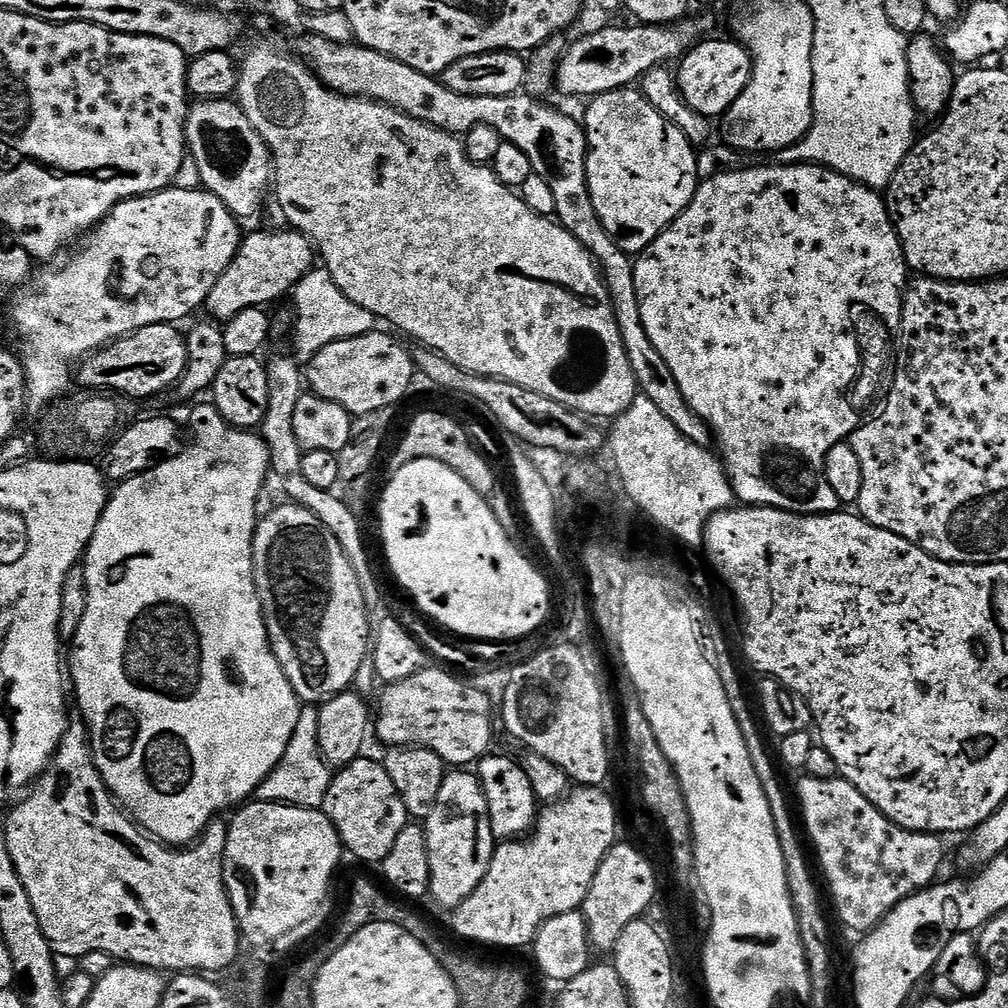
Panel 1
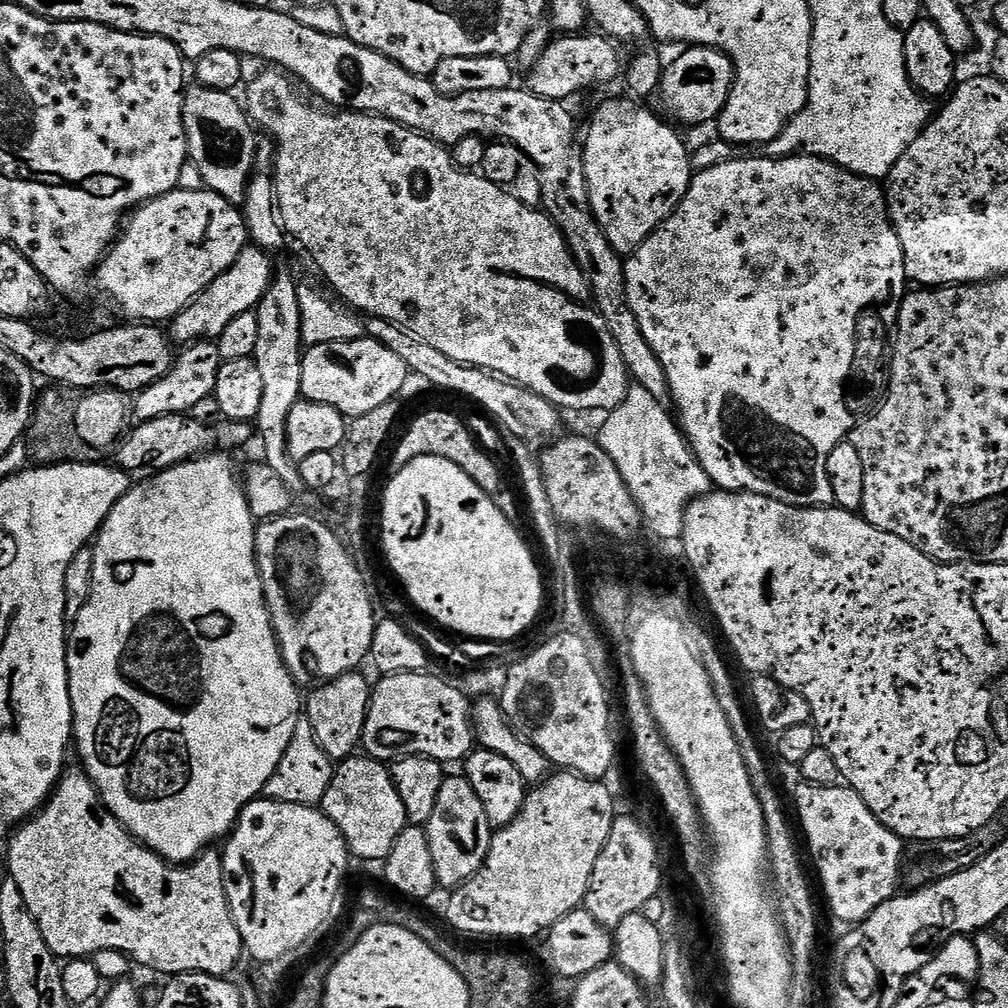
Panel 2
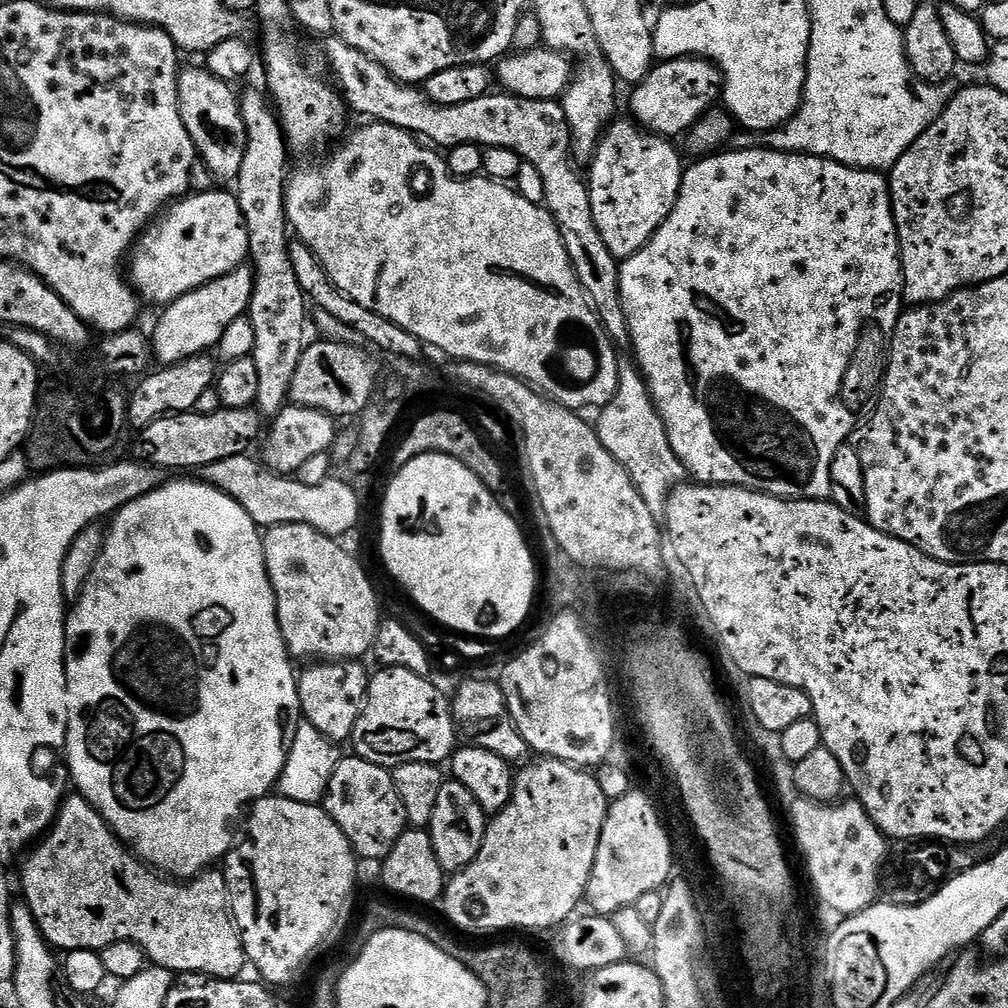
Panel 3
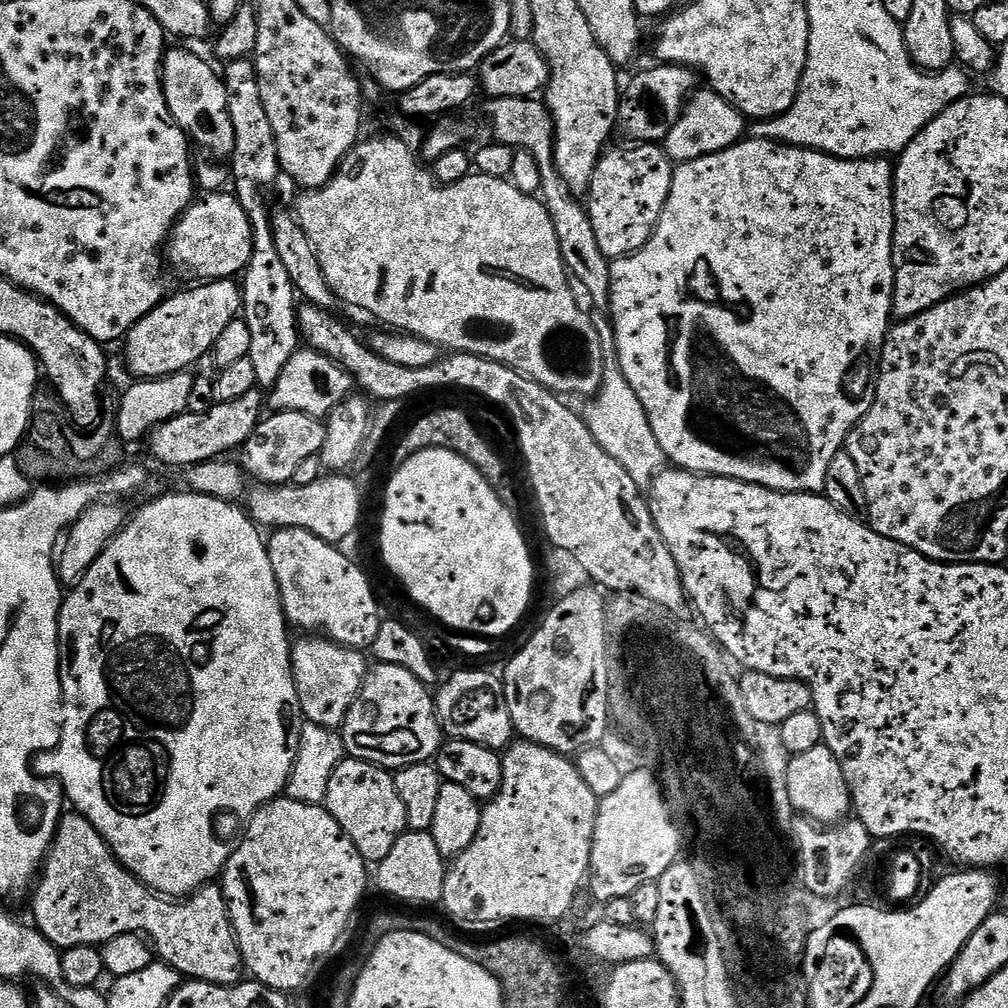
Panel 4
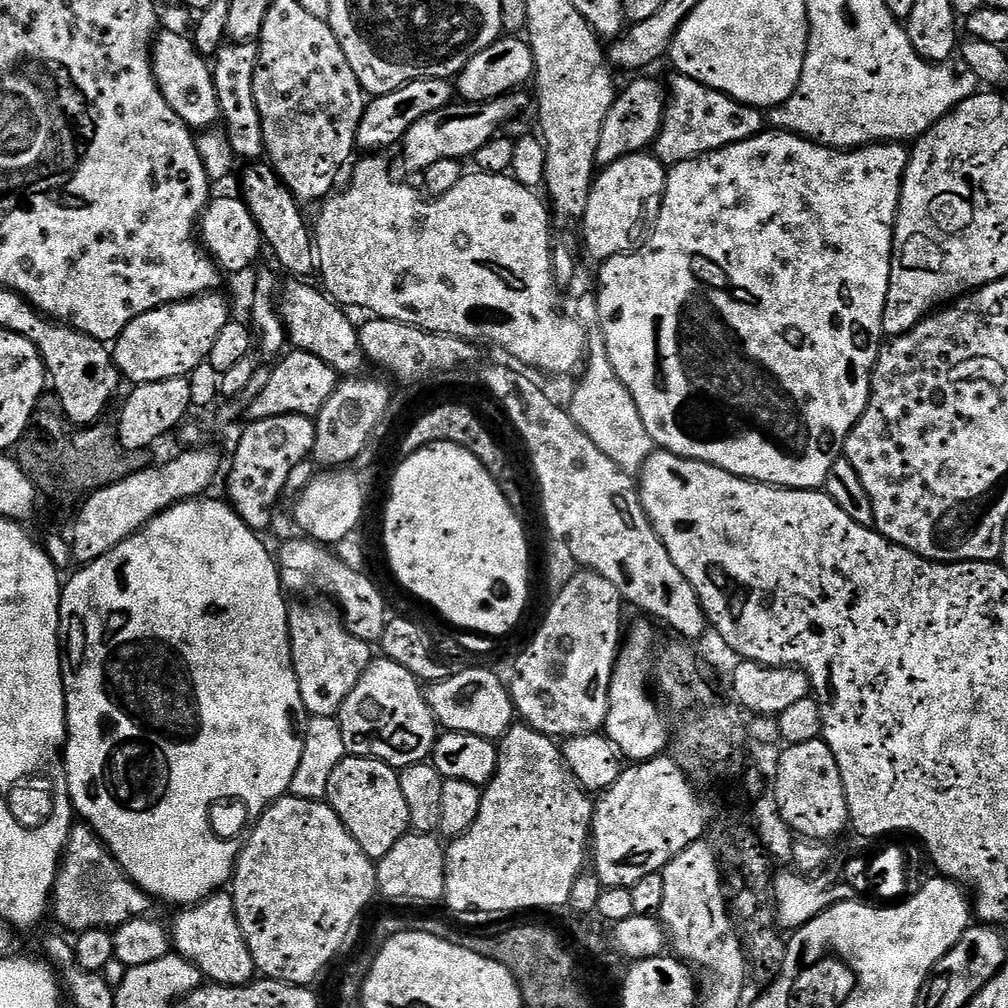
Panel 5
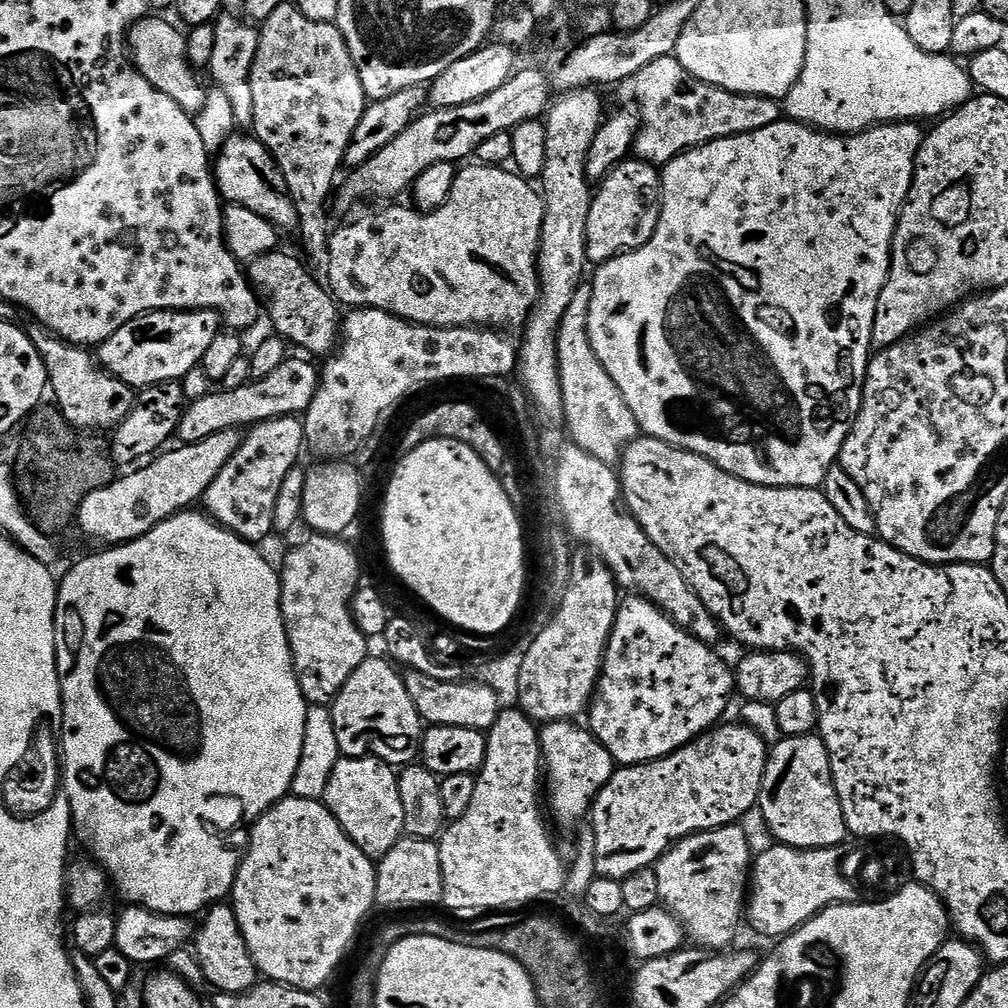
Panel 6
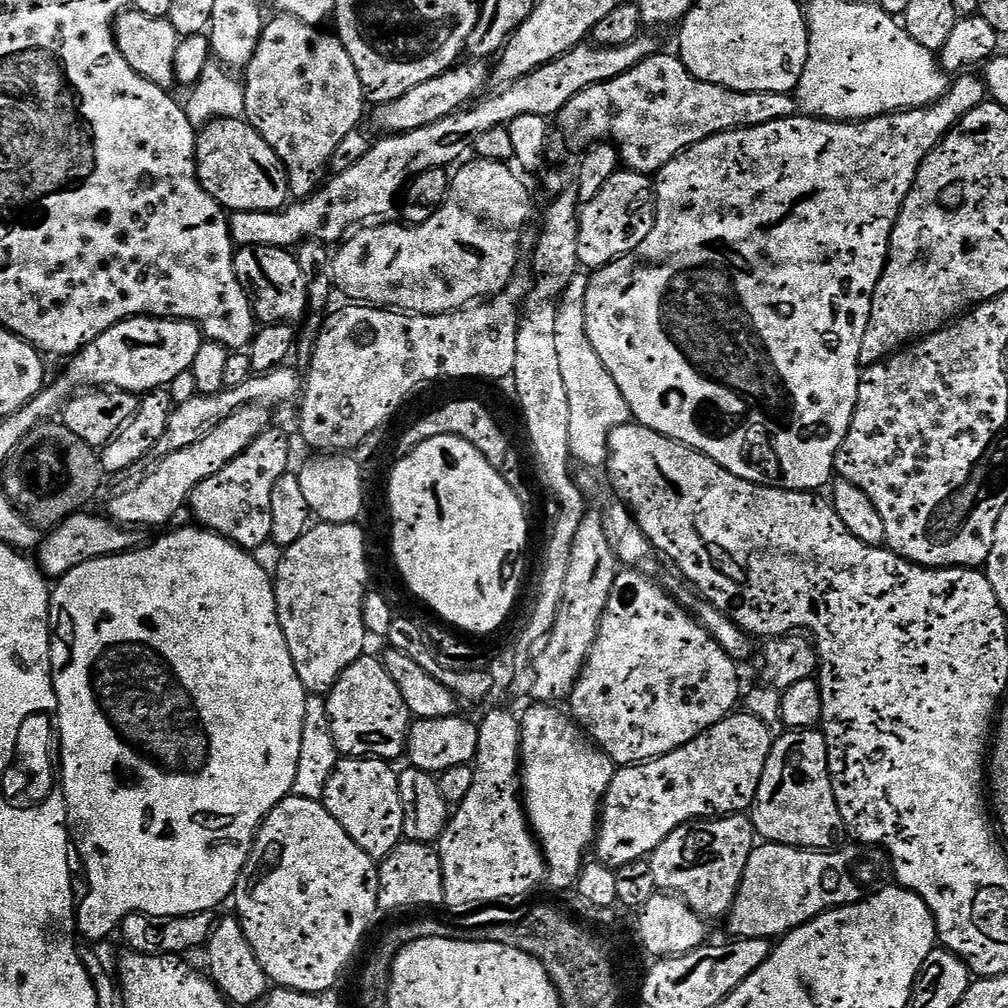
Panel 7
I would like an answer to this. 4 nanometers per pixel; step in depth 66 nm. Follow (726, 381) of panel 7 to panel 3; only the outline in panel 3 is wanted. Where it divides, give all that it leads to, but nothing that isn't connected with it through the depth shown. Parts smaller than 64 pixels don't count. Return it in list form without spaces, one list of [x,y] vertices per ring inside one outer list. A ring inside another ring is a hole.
[[[757,146],[757,148],[740,148],[737,152],[721,150],[713,155],[697,159],[689,163],[684,169],[682,186],[676,199],[674,210],[662,222],[662,226],[652,235],[652,239],[644,245],[640,251],[635,252],[627,260],[620,264],[620,289],[622,290],[622,310],[626,314],[628,323],[628,338],[631,351],[636,351],[634,355],[635,363],[638,365],[640,375],[644,377],[644,382],[648,386],[648,392],[652,396],[652,402],[656,405],[658,414],[666,426],[666,434],[670,438],[670,446],[674,454],[685,466],[689,473],[692,472],[697,481],[701,484],[731,484],[733,487],[750,488],[753,491],[770,493],[772,496],[782,497],[788,500],[825,500],[831,497],[830,490],[830,462],[833,461],[834,454],[842,445],[849,443],[850,437],[855,433],[862,417],[871,416],[874,407],[874,393],[881,387],[884,378],[886,360],[890,351],[890,341],[896,323],[902,311],[902,297],[904,295],[904,274],[900,271],[900,239],[896,233],[896,219],[892,213],[892,194],[890,184],[884,180],[879,171],[867,168],[851,168],[845,164],[839,164],[833,160],[824,160],[821,156],[805,156],[799,152],[776,152],[773,148]],[[848,384],[852,388],[860,387],[856,392],[856,400],[860,403],[860,412],[851,404],[848,399],[852,392],[848,389]]]

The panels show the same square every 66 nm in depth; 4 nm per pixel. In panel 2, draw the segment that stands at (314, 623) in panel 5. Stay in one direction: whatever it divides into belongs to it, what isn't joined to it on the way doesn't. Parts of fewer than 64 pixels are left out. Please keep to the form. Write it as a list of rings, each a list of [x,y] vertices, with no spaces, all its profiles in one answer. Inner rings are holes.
[[[348,672],[337,679],[319,685],[305,699],[306,718],[314,730],[318,746],[333,761],[347,760],[361,747],[360,739],[371,700],[371,683],[360,672]]]

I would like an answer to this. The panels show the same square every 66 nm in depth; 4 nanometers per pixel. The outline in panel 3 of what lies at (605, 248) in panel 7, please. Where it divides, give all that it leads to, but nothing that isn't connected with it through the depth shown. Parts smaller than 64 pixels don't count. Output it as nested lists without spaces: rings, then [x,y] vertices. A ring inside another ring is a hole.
[[[631,118],[613,119],[604,130],[604,135],[596,155],[590,161],[592,173],[587,173],[586,183],[590,194],[590,206],[594,210],[594,222],[598,222],[598,234],[602,234],[602,242],[616,256],[617,261],[623,262],[628,257],[640,251],[652,235],[659,230],[662,222],[674,210],[676,199],[682,186],[685,161],[680,161],[681,153],[671,139],[666,136],[657,136],[643,128]]]

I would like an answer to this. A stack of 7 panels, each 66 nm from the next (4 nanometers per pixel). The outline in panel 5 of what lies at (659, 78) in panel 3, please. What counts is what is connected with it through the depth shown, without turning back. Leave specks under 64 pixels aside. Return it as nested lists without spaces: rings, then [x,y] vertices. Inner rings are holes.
[[[632,78],[628,85],[623,85],[622,91],[617,95],[616,101],[614,102],[614,106],[610,106],[610,114],[606,114],[606,122],[602,122],[602,134],[598,138],[598,154],[596,155],[597,165],[601,169],[609,168],[614,162],[618,162],[622,158],[626,158],[630,154],[634,154],[635,152],[643,152],[649,146],[655,145],[656,139],[658,138],[658,134],[660,133],[660,127],[662,126],[662,122],[664,121],[664,106],[666,103],[666,88],[663,83],[659,84],[656,80],[636,80],[640,78]]]

